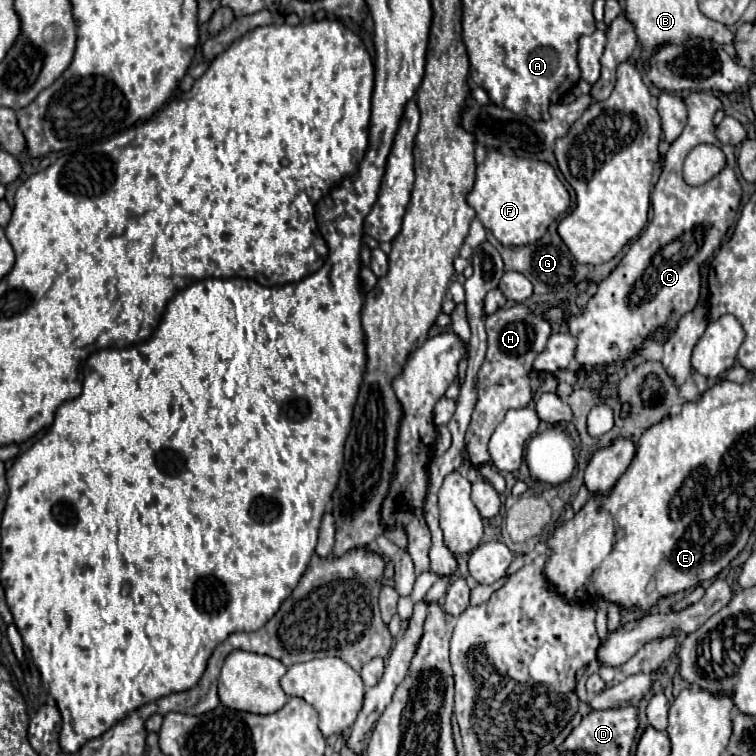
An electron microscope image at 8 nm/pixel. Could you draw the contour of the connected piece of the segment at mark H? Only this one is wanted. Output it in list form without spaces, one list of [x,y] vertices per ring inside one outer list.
[[[514,305],[510,309],[498,309],[492,315],[488,315],[486,333],[488,333],[486,361],[482,363],[476,375],[478,401],[474,405],[472,421],[466,431],[466,451],[474,467],[490,463],[488,441],[490,435],[494,433],[494,427],[504,419],[504,413],[510,409],[526,407],[532,401],[532,387],[528,373],[532,371],[532,363],[538,357],[538,353],[542,353],[552,329],[542,315],[536,315],[534,311],[522,305]]]

